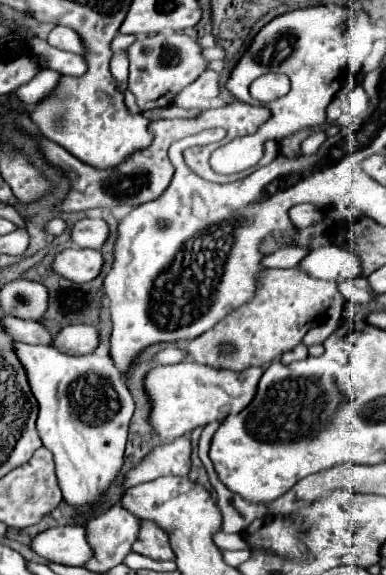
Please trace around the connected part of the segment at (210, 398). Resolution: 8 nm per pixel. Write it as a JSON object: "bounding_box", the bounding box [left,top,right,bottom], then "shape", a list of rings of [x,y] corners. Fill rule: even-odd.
{"bounding_box":[144,360,262,442],"shape":[[[190,360],[170,366],[156,366],[144,376],[144,390],[150,402],[150,426],[162,440],[170,442],[182,434],[192,432],[198,426],[206,426],[212,420],[222,422],[228,414],[238,414],[250,404],[262,374],[262,368],[230,372],[214,370]]]}

